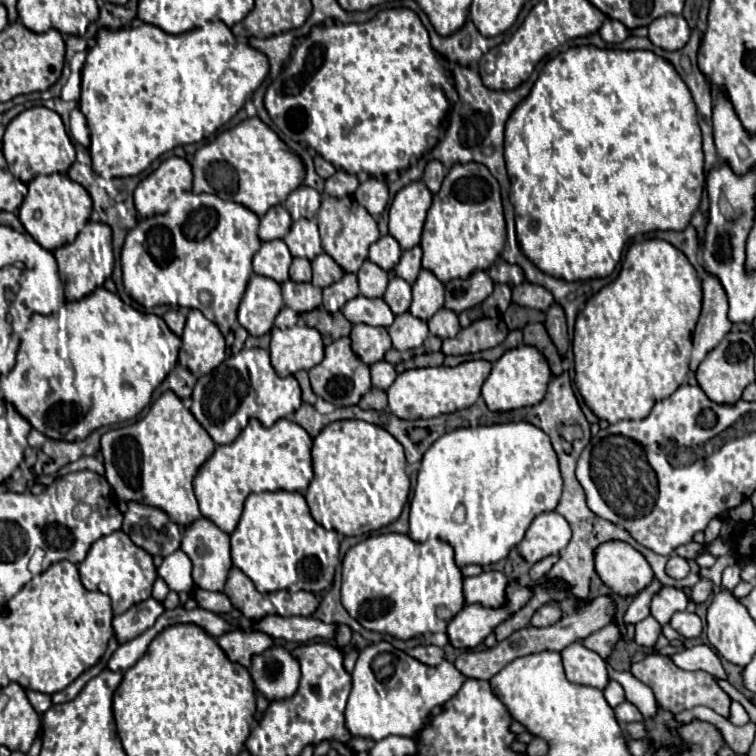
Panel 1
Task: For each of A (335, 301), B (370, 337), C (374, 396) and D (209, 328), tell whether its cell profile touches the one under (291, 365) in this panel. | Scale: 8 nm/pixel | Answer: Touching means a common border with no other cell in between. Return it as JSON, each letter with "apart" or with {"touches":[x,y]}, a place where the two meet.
{"A":"apart","B":"apart","C":"apart","D":"apart"}

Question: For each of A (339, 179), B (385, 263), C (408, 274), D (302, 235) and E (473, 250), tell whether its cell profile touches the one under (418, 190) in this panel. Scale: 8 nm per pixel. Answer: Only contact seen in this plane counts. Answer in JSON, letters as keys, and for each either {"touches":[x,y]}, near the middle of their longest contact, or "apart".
{"A":"apart","B":{"touches":[396,240]},"C":{"touches":[410,248]},"D":"apart","E":{"touches":[425,219]}}

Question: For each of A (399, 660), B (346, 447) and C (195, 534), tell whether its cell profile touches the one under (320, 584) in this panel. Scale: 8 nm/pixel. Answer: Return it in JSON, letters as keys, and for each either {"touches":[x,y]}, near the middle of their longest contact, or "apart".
{"A":"apart","B":{"touches":[311,513]},"C":{"touches":[230,549]}}

